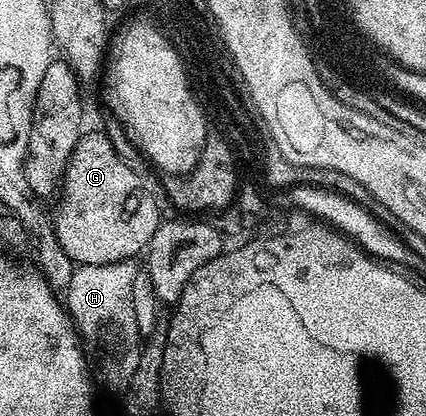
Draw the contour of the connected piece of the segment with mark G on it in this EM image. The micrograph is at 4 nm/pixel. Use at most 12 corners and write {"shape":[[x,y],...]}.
{"shape":[[103,131],[79,136],[55,236],[76,265],[134,260],[160,225]]}

